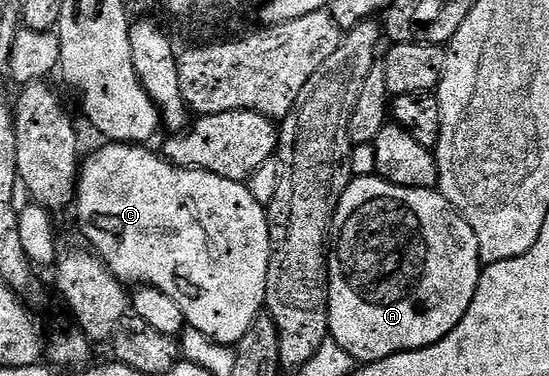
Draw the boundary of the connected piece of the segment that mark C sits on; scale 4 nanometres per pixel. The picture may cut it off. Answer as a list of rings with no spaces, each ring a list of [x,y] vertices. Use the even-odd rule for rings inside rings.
[[[108,142],[103,145],[92,157],[83,161],[78,183],[76,185],[76,199],[74,213],[80,223],[80,232],[85,236],[87,247],[103,260],[104,265],[113,272],[125,285],[136,286],[143,282],[145,285],[162,290],[182,306],[182,314],[187,327],[198,330],[215,344],[235,346],[250,330],[250,326],[261,315],[265,307],[266,282],[268,281],[268,263],[272,257],[272,243],[268,229],[268,214],[265,205],[259,204],[254,194],[248,189],[247,183],[222,178],[213,172],[203,172],[200,168],[180,168],[165,160],[159,151],[151,152],[151,147],[139,144],[117,144]]]

